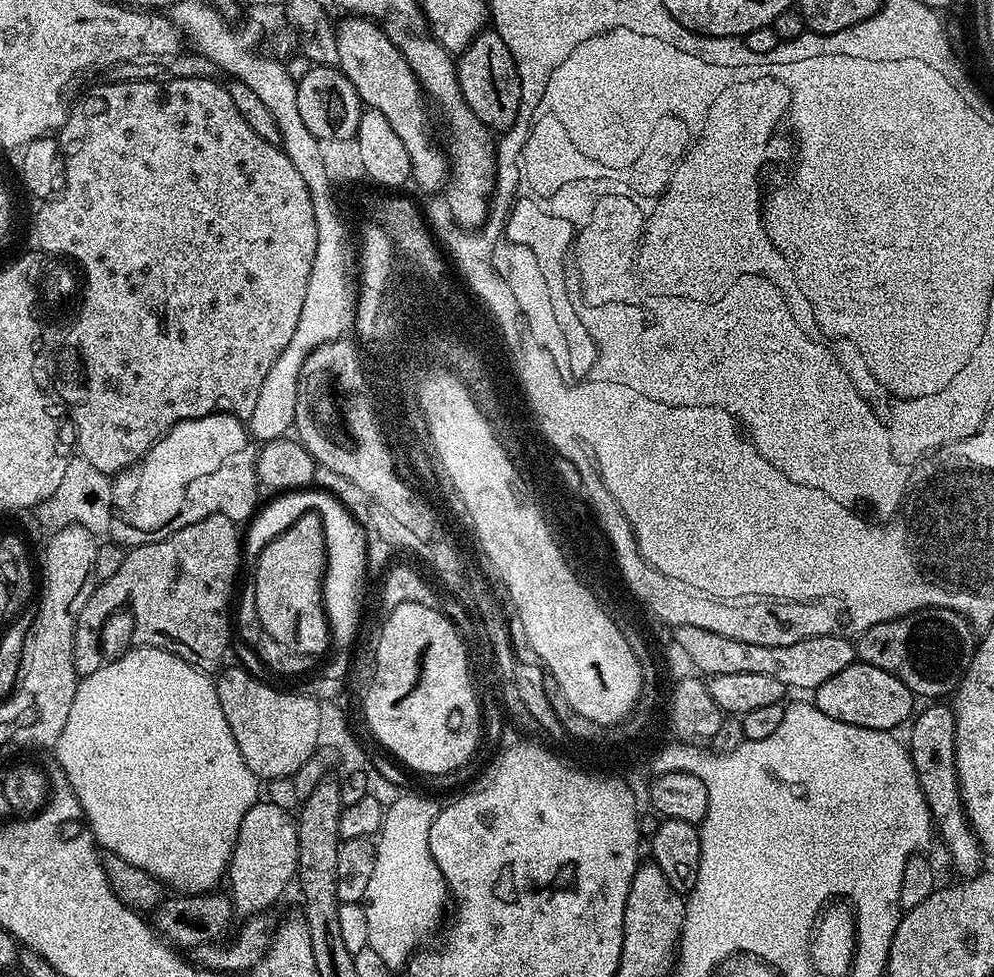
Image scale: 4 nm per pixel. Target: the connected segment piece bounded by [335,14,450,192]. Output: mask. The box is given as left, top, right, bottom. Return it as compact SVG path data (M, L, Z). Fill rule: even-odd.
M357 14L349 15L344 19L348 20L335 25L336 45L338 46L338 67L340 71L344 73L346 78L350 78L350 82L358 94L361 105L364 108L378 110L390 121L390 127L394 129L394 134L398 134L398 138L402 138L402 146L406 146L406 154L410 154L410 162L412 163L411 183L413 185L417 184L424 192L436 192L439 188L441 191L448 182L450 160L446 155L445 149L443 152L436 145L435 138L432 137L432 128L428 125L429 105L426 103L424 89L420 87L414 70L410 70L410 66L406 62L404 55L396 49L396 43L390 39L388 33L384 31L379 23Z

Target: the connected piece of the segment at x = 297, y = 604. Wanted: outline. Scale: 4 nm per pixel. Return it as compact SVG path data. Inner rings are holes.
M316 512L302 514L289 528L282 530L282 534L264 545L255 560L254 585L263 633L300 655L323 657L323 652L330 648L323 594L327 562L323 518Z

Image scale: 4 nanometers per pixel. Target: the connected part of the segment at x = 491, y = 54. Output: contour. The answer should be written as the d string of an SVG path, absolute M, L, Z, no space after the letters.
M485 30L477 34L465 52L459 53L456 60L456 73L462 90L462 98L470 110L493 133L502 134L512 128L518 118L519 104L522 102L520 75L514 58L494 30Z

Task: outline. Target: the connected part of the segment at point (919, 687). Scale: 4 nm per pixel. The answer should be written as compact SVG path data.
M923 608L920 612L913 612L911 616L899 616L897 620L887 620L886 622L878 622L878 626L870 626L870 630L859 633L855 637L856 658L861 664L869 664L870 666L878 666L878 670L886 670L886 674L894 674L894 678L898 678L908 689L917 697L932 696L928 698L944 698L944 695L955 693L957 686L962 682L964 672L968 668L968 663L972 660L972 656L976 653L976 645L978 643L977 629L972 627L972 622L967 620L962 614L958 614L954 610L946 610L945 608Z

